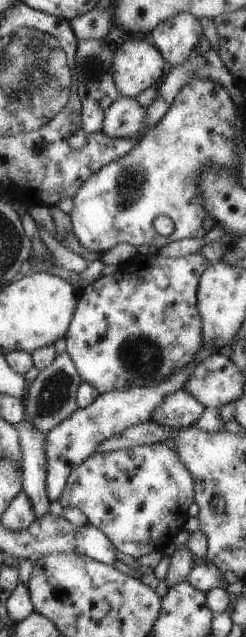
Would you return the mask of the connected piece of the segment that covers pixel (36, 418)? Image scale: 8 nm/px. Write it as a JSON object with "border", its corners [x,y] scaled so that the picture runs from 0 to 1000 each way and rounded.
{"border":[[[248,553],[224,557],[224,565],[154,582],[150,590],[126,600],[93,623],[98,651],[126,656],[134,669],[183,681],[260,656],[272,656],[317,637],[309,636],[309,609],[329,600],[313,579],[280,557]]]}

